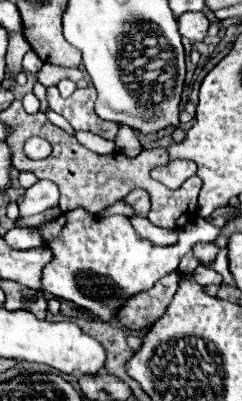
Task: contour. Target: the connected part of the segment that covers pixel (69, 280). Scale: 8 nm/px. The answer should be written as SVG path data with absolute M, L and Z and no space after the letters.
M75 208L55 220L31 226L29 230L37 230L43 244L53 252L51 262L43 268L41 290L77 304L109 324L119 324L117 312L131 296L149 290L157 280L175 272L179 260L193 248L195 242L213 242L219 234L219 228L197 216L191 224L179 230L177 244L153 246L149 240L135 234L127 216L97 218L85 208Z

